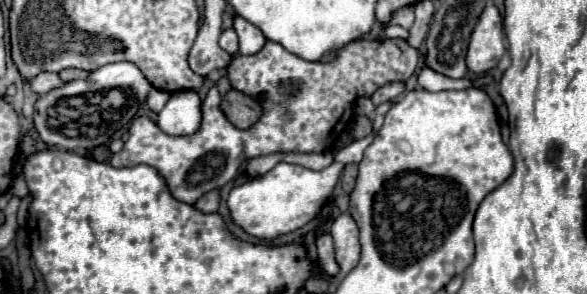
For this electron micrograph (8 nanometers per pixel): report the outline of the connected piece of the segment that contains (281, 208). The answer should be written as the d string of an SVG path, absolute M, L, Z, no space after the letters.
M370 134L362 140L356 140L348 146L344 146L336 156L334 156L334 164L316 172L298 164L288 164L288 162L278 162L268 174L250 180L242 186L232 188L230 196L228 196L228 208L230 214L234 218L234 222L238 226L244 228L244 232L248 232L250 236L256 238L276 238L280 234L288 234L296 228L302 228L304 224L308 224L310 220L314 220L322 206L328 202L338 176L342 172L342 168L348 162L360 162L364 156L364 150L374 142L376 134Z

